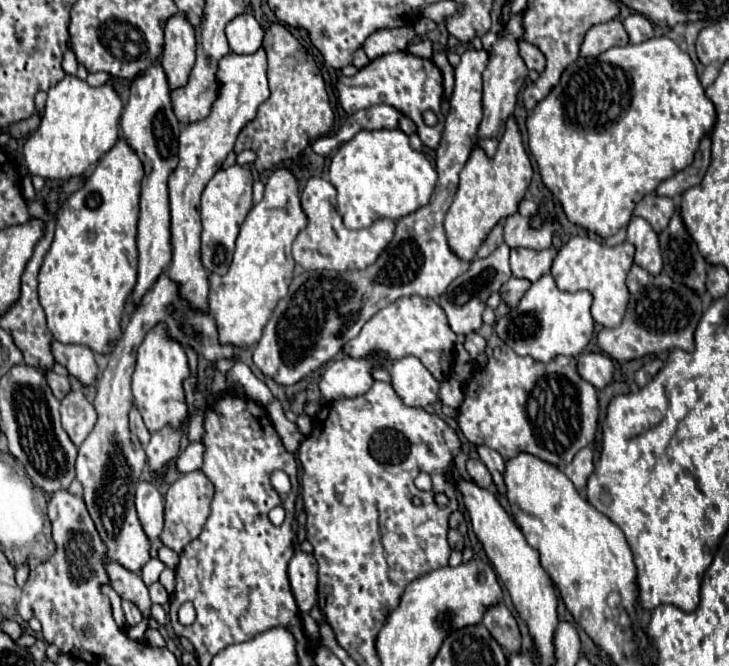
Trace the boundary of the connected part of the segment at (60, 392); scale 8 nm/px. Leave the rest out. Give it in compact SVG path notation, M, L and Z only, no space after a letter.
M47 370L47 372L45 372L45 380L47 380L49 388L53 390L55 398L61 400L61 398L69 392L69 378L67 378L67 376L59 376L59 374L55 374L53 370Z

